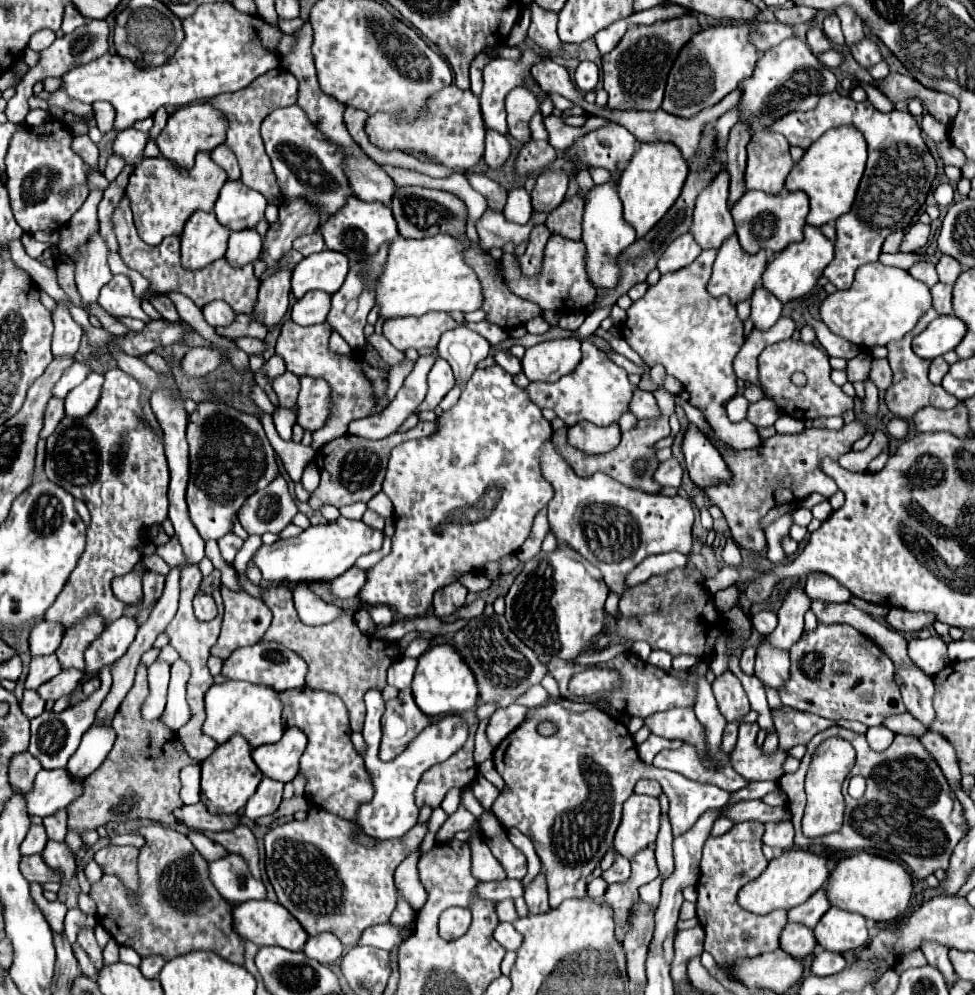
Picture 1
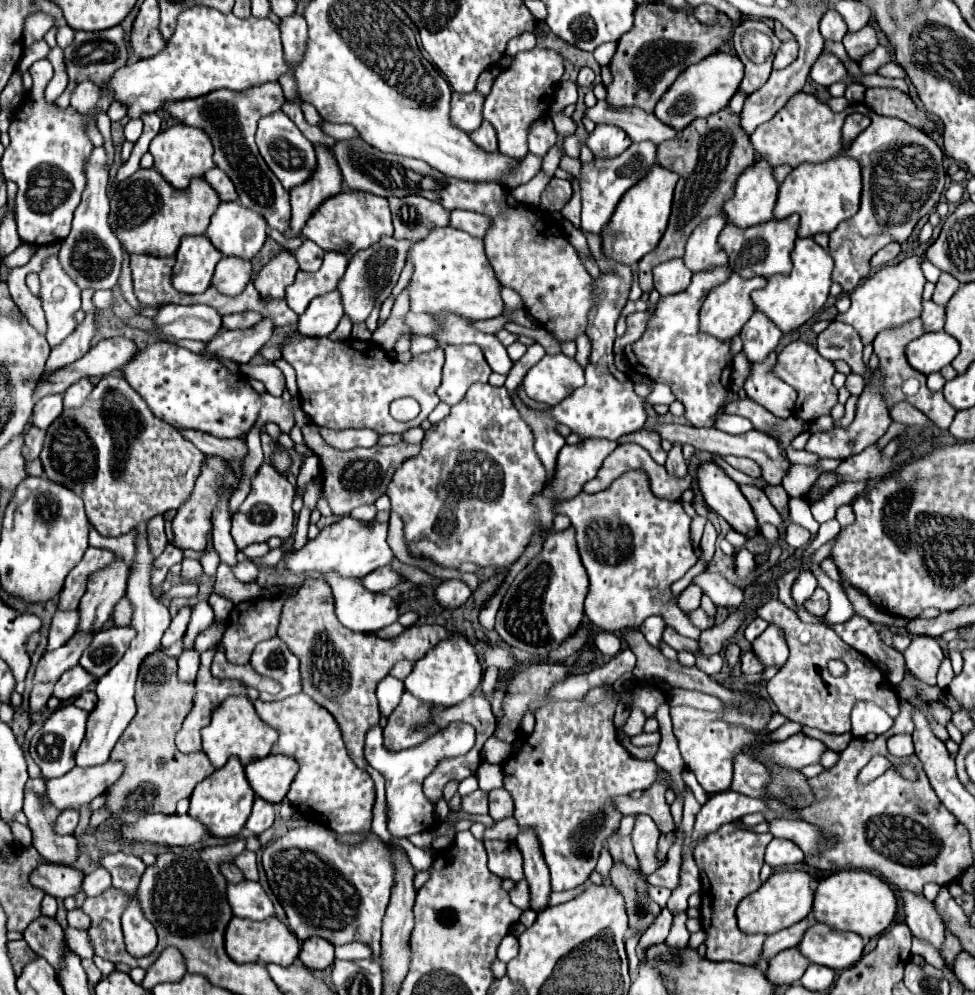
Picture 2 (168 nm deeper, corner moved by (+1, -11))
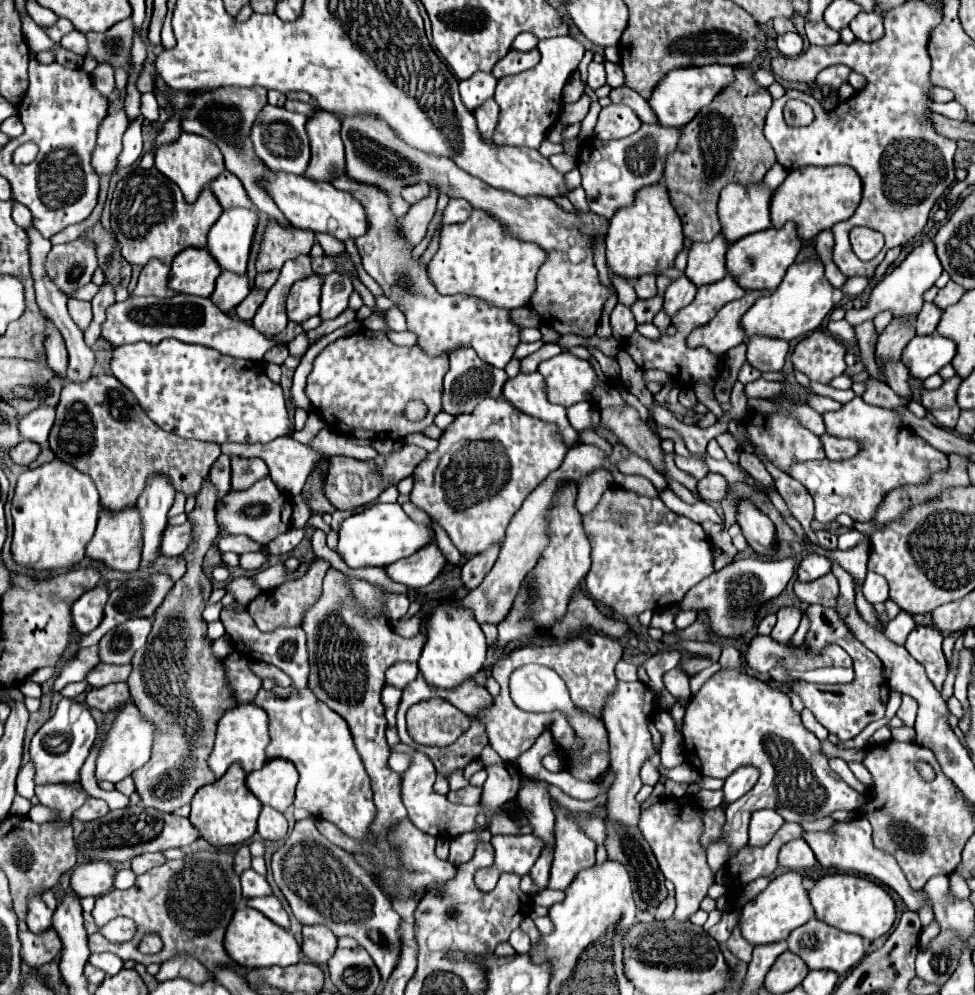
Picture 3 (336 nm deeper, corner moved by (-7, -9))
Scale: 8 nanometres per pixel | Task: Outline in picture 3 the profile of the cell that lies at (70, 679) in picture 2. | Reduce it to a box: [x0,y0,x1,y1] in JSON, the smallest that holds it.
[86,664,130,686]

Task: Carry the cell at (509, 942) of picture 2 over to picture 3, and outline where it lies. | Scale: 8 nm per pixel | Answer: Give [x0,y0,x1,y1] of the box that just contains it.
[508,928,530,954]

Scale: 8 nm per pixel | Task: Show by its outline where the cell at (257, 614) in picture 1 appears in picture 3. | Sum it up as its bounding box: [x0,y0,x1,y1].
[248,558,330,632]

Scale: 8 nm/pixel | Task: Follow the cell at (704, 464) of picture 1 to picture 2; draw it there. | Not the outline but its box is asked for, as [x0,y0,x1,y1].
[698,464,758,538]

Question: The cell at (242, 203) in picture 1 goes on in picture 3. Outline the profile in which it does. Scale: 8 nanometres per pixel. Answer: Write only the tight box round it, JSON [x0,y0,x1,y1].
[206,210,258,274]

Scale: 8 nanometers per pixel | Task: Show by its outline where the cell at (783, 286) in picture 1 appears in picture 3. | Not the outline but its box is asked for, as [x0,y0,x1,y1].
[740,258,844,342]

